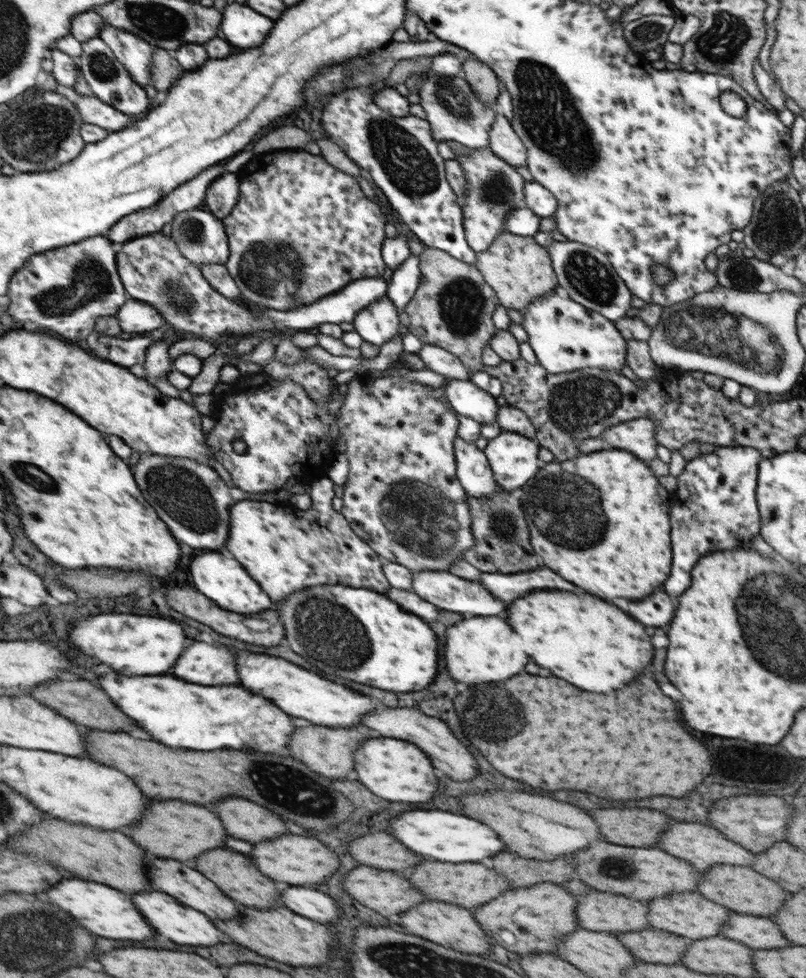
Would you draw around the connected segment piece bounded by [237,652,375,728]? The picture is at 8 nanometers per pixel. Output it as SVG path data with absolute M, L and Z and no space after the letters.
M239 652L237 654L237 668L241 672L241 684L265 698L269 698L273 704L277 704L283 712L295 716L303 723L325 724L325 726L355 726L359 724L359 718L373 710L375 704L361 694L345 690L343 684L331 682L321 678L319 674L305 670L285 658L269 656L269 654L253 654L253 652Z

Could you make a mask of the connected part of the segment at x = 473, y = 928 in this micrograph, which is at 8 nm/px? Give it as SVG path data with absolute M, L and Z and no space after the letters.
M419 902L409 912L401 912L399 926L413 934L421 936L425 940L433 940L433 944L441 944L445 948L453 948L457 952L469 952L469 954L481 955L485 953L493 942L487 942L487 936L481 932L483 928L477 926L471 912L465 908L459 908L455 904L445 902Z

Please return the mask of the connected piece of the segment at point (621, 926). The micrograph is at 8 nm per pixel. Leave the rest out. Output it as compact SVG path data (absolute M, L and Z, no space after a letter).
M587 892L577 900L577 924L595 932L627 932L645 928L645 906L611 892Z

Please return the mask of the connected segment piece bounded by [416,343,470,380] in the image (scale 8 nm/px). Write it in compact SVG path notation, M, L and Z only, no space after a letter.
M422 343L416 355L422 360L423 368L431 372L436 372L449 379L470 379L470 373L461 361L437 345Z

